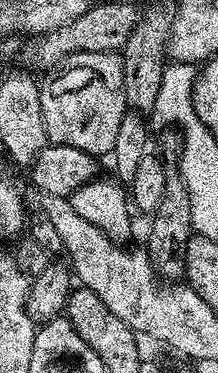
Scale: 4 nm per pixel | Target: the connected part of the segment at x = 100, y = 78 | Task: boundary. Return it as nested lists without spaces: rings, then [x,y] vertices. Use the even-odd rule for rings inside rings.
[[[99,50],[69,54],[51,71],[48,79],[40,82],[40,103],[47,141],[54,146],[69,146],[93,156],[111,155],[118,140],[118,128],[126,113],[124,98],[124,59],[119,53]]]

